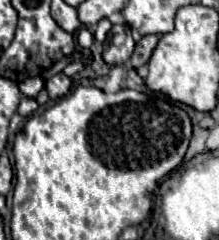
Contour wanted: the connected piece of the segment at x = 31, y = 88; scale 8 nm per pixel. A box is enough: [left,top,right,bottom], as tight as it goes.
[18,76,45,98]

